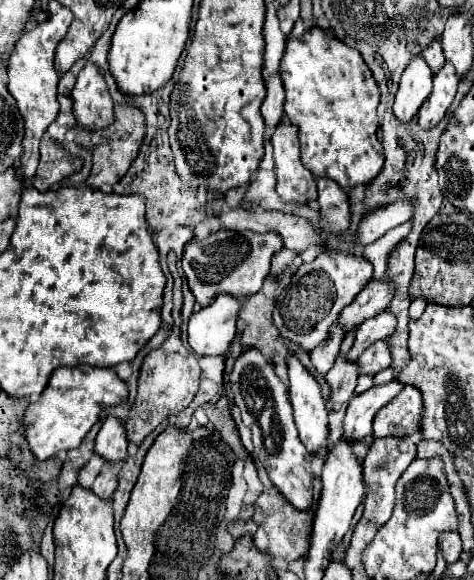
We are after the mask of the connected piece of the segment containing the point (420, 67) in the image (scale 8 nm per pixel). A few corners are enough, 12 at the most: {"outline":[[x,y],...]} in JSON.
{"outline":[[423,55],[401,75],[393,113],[415,119],[431,93],[433,73]]}

